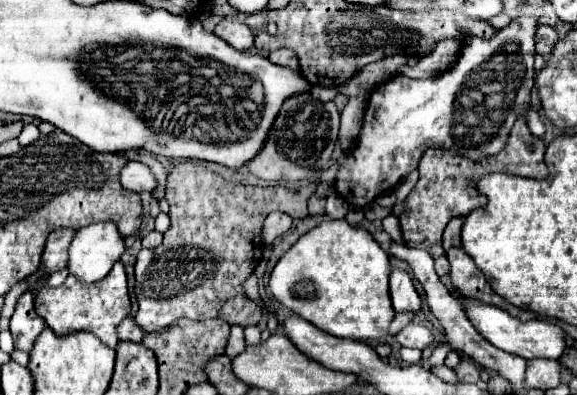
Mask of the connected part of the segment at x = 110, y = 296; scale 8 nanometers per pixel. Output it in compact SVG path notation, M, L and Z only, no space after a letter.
M117 261L109 275L93 285L79 283L75 277L67 277L59 287L39 287L35 293L35 311L53 329L55 335L63 337L77 331L89 331L97 335L107 347L117 347L117 325L131 313L131 301L127 295L127 277L123 263Z

